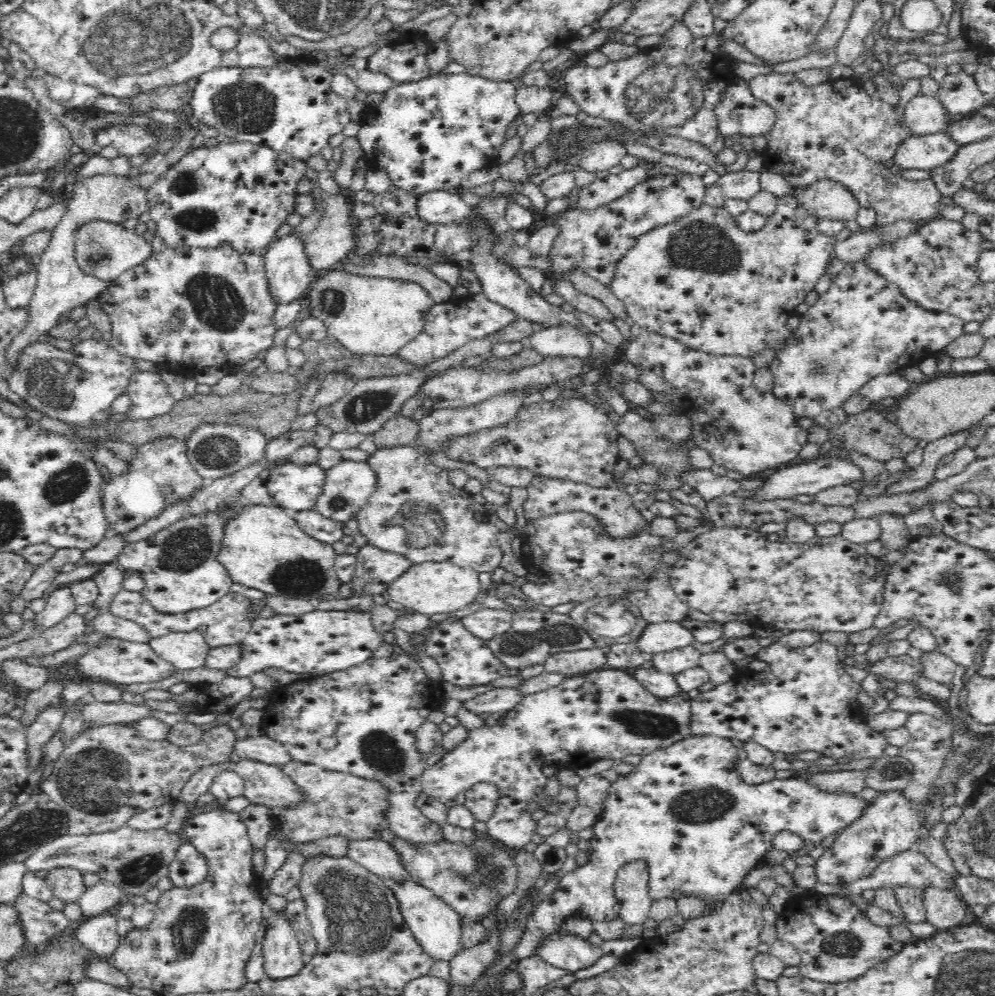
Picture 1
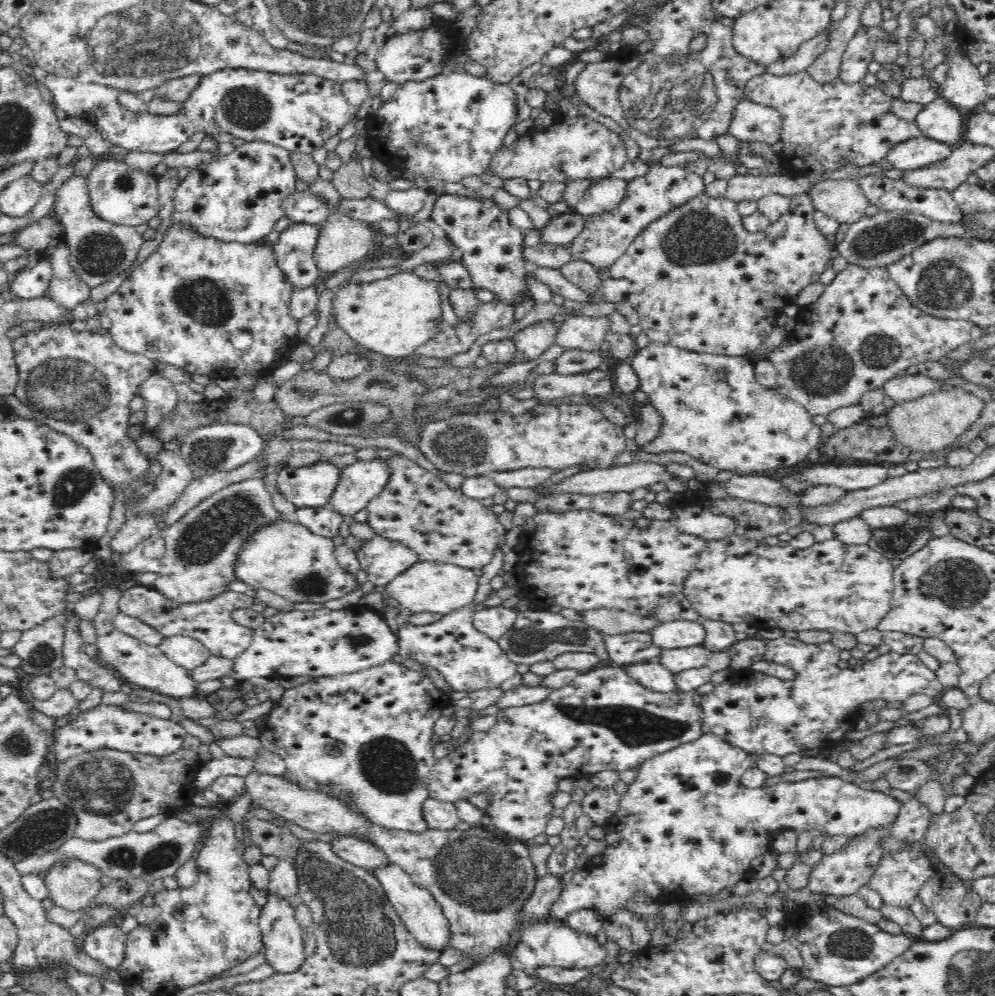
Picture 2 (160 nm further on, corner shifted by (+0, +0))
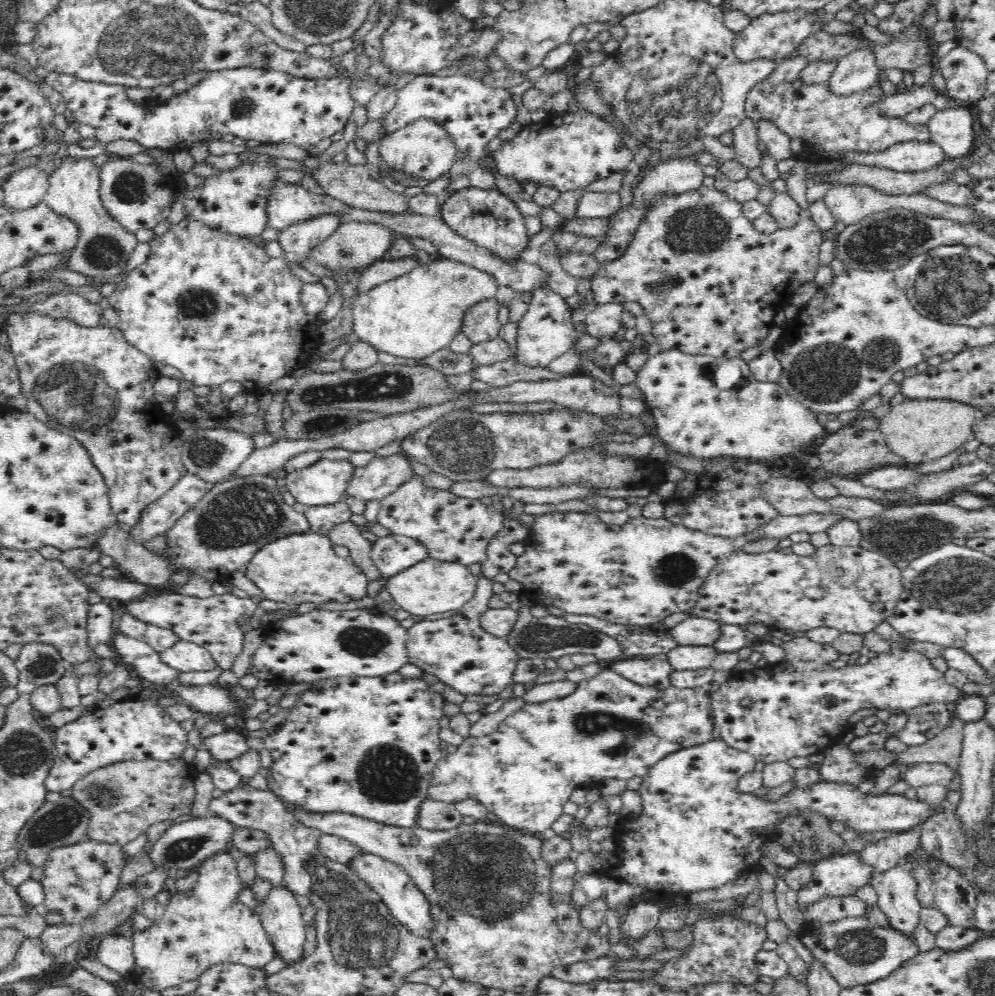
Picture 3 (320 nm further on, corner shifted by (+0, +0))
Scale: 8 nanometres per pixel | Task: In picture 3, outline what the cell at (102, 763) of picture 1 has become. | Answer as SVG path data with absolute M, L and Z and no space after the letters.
M182 757L170 760L152 759L124 759L123 761L111 762L91 770L90 774L80 776L74 786L70 788L70 799L82 807L88 815L88 830L85 836L102 844L116 844L124 847L132 842L154 823L174 820L182 815L190 815L195 798L193 781L199 772L193 761L186 762Z

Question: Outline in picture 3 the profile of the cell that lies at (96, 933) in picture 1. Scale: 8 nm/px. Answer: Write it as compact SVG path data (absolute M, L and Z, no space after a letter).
M113 933L102 937L102 940L98 940L98 950L90 955L123 978L126 978L134 966L133 944L128 936Z

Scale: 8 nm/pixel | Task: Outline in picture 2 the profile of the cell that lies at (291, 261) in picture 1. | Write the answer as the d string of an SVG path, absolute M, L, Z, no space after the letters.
M294 222L281 232L276 244L270 245L276 264L283 272L285 281L289 282L293 293L296 293L296 290L304 290L308 286L317 286L318 280L323 277L317 267L317 262L313 259L318 233L318 224Z

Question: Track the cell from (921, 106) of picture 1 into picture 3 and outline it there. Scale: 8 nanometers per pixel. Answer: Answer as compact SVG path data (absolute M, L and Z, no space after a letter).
M965 105L938 110L926 125L930 141L940 145L948 159L961 157L972 150L973 119Z

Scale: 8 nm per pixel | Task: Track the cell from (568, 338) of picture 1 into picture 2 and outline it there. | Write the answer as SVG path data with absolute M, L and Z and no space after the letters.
M568 316L557 319L558 332L554 336L554 345L562 350L580 350L584 352L600 351L606 338L606 332L610 331L608 316L600 318L588 318L586 316Z

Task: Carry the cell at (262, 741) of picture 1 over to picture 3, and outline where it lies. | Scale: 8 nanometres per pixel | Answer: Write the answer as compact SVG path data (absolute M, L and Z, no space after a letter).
M226 730L222 734L204 738L204 747L220 761L229 761L246 754L250 747L242 730Z

